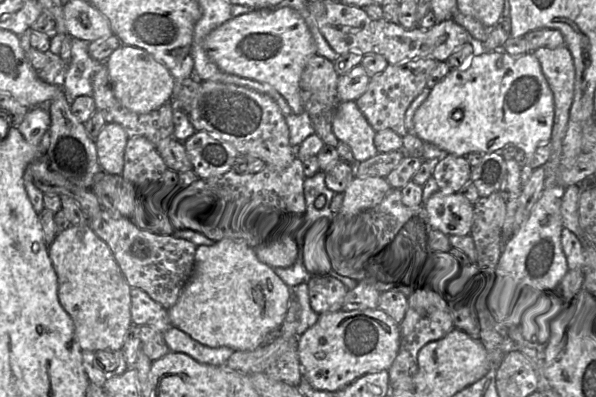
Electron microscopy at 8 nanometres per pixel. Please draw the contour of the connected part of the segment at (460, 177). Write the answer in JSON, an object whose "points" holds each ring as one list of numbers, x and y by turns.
{"points":[[448,154,436,161,432,177,444,193,458,193,470,181,471,167,464,156]]}

